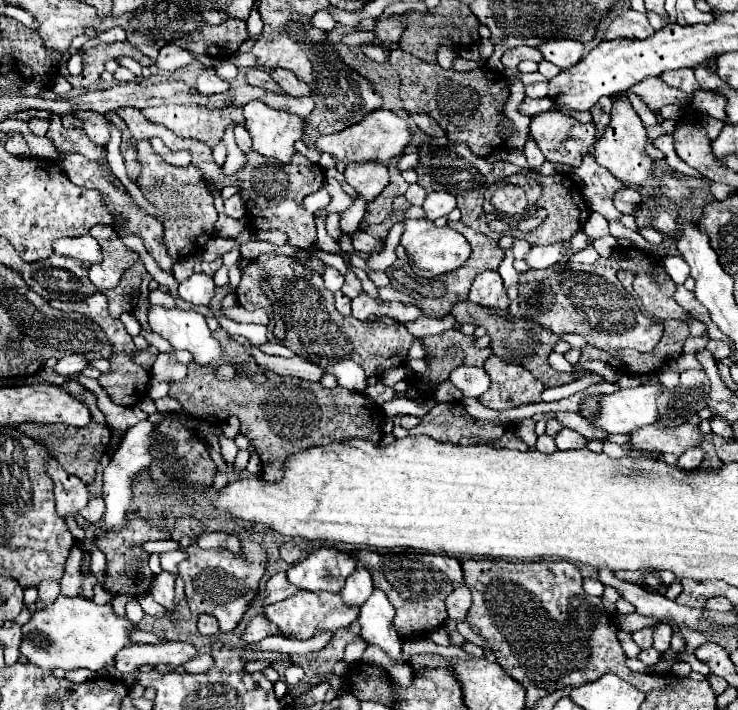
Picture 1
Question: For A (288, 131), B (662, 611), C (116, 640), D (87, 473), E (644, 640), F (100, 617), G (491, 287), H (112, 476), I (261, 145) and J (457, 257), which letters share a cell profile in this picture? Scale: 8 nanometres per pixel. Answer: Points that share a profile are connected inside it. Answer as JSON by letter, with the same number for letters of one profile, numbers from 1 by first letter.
{"A":1,"B":2,"C":3,"D":4,"E":5,"F":3,"G":6,"H":7,"I":1,"J":8}

